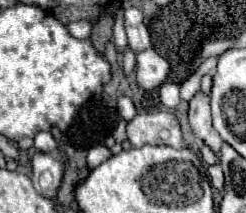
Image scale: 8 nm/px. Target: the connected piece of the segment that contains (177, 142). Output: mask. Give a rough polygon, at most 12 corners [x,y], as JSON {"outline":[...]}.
{"outline":[[169,111],[139,113],[127,125],[133,147],[181,149],[181,127]]}

